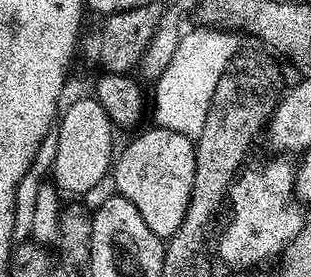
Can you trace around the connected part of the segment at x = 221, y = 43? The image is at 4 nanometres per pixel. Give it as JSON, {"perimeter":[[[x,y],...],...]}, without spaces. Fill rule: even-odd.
{"perimeter":[[[192,27],[185,32],[182,43],[178,43],[178,51],[174,51],[170,67],[166,67],[154,90],[154,97],[160,100],[163,110],[161,129],[178,131],[193,139],[200,136],[202,127],[206,127],[218,81],[227,71],[228,64],[241,52],[242,45],[236,37],[239,36],[235,32],[219,27]]]}

